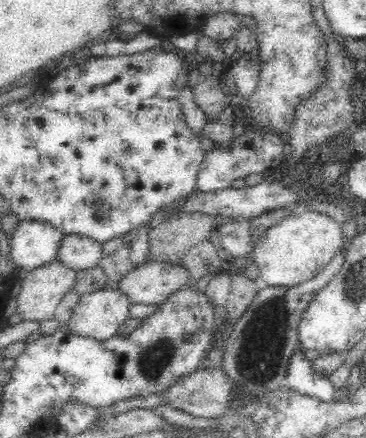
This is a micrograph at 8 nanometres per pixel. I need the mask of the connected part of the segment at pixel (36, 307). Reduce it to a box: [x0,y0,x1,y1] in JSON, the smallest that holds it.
[17,259,77,326]

